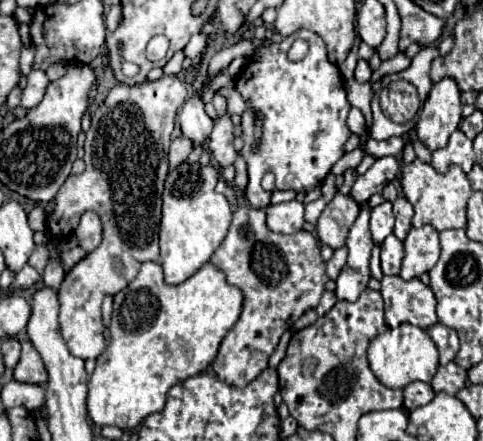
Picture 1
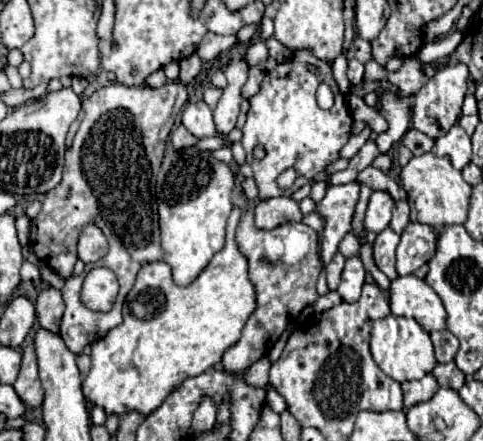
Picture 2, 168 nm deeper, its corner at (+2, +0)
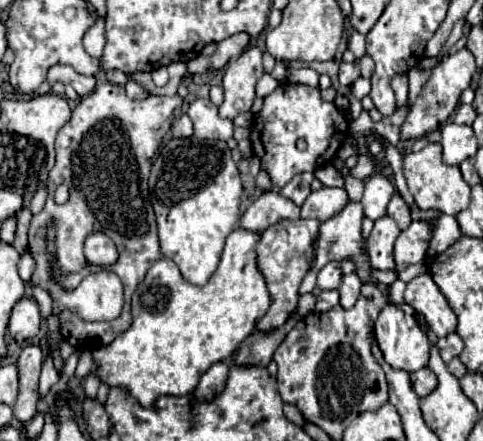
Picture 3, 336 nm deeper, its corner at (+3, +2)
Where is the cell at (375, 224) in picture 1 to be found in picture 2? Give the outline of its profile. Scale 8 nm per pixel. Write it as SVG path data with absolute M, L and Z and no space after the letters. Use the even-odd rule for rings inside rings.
M373 192L367 214L365 214L365 228L375 234L383 232L389 226L393 204L395 202L387 192Z

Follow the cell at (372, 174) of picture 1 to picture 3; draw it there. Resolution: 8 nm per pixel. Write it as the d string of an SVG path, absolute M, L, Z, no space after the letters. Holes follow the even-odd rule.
M320 188L316 192L310 192L310 196L302 204L300 218L316 218L320 222L328 220L340 206L348 202L348 194L344 188Z

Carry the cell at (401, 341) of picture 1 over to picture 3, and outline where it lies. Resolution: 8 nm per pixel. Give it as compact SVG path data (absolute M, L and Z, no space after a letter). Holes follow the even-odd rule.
M388 302L380 316L374 322L374 334L376 334L376 342L384 354L384 360L392 366L392 368L400 368L406 372L416 372L420 368L424 368L428 364L428 352L430 352L430 342L426 332L418 326L418 322L412 316L406 316L406 312L402 312L396 304Z

